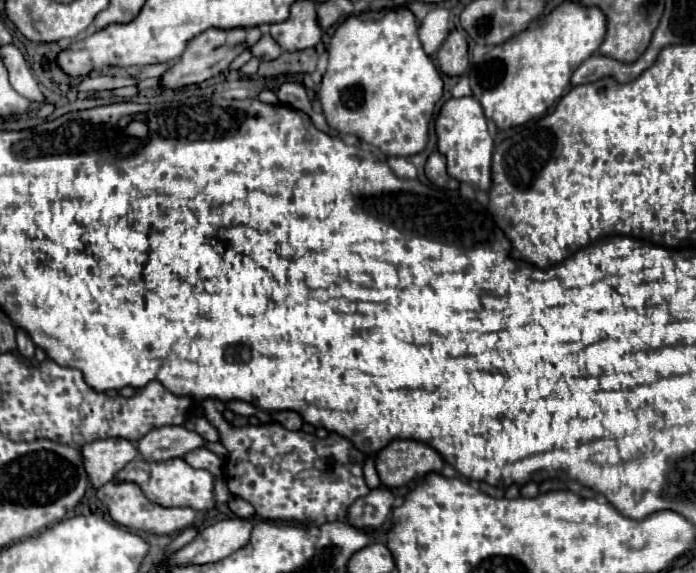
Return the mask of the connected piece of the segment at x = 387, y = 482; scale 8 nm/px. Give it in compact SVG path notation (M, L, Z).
M393 440L377 454L375 466L383 486L397 488L427 474L439 474L445 460L429 444L417 440Z

